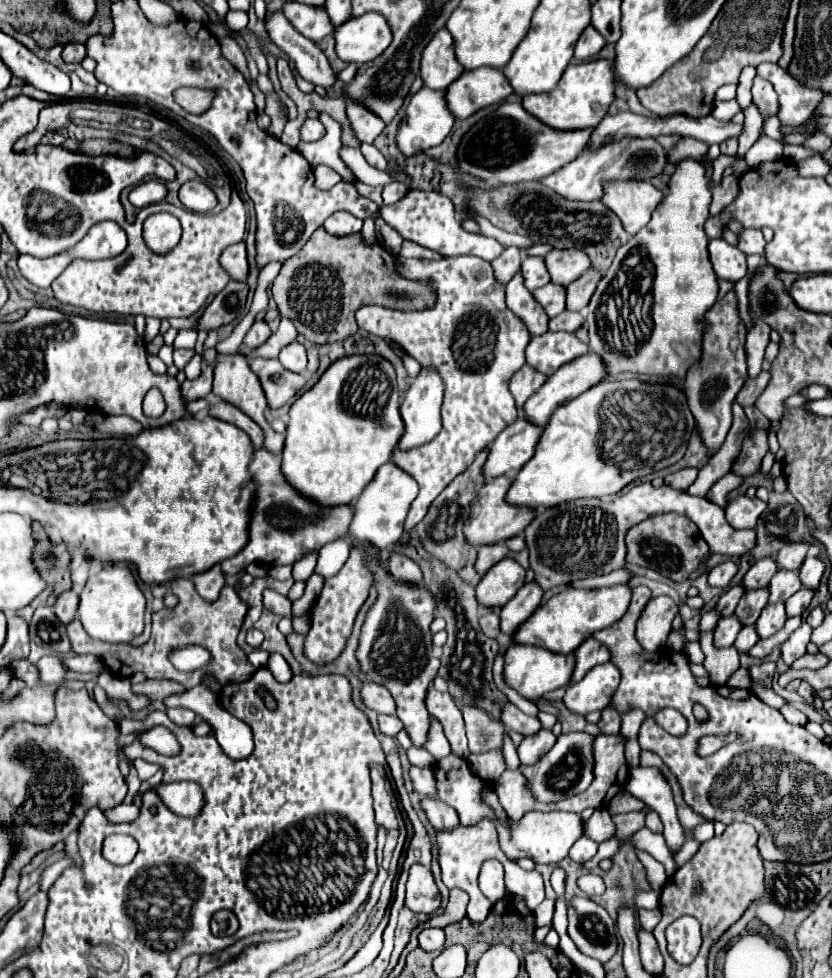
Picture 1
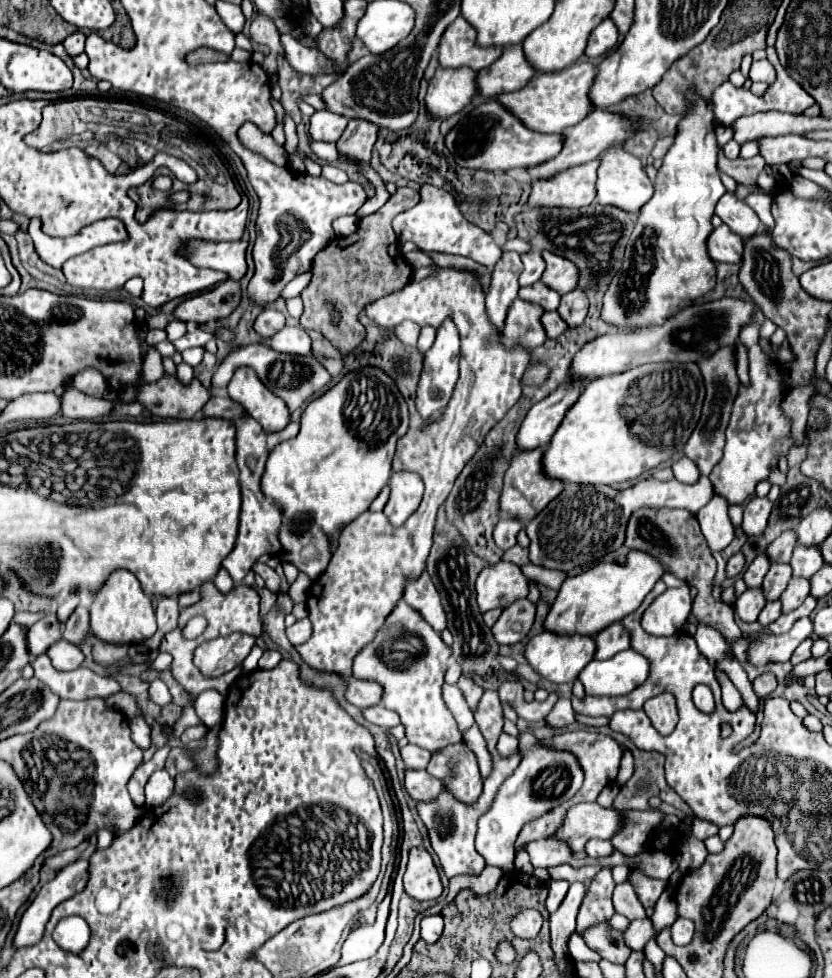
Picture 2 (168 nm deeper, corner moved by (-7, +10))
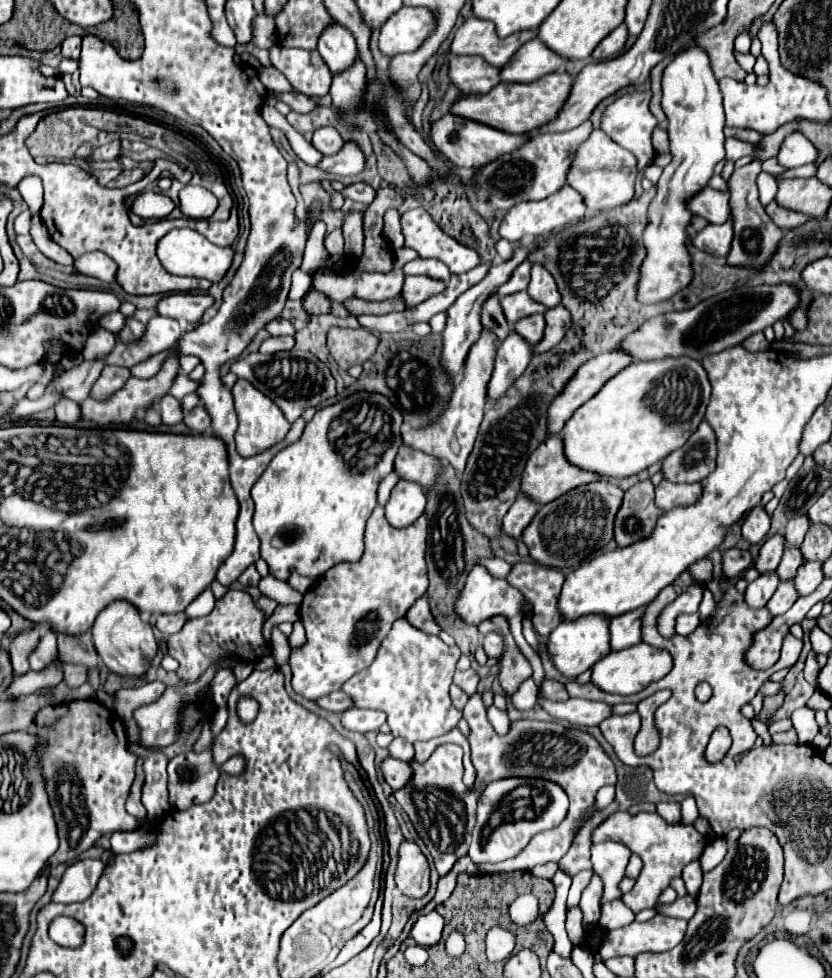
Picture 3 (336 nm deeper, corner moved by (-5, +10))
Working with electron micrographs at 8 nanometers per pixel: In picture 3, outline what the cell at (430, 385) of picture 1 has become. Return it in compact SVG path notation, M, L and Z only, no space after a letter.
M529 240L529 242L521 244L519 248L515 248L515 250L513 250L513 256L511 256L507 262L493 264L493 266L489 268L487 276L485 276L479 284L471 286L467 292L463 292L463 294L455 300L455 304L447 310L447 312L449 312L449 318L447 318L447 326L445 326L445 330L443 330L443 356L441 356L441 366L445 366L445 372L447 372L451 378L457 374L457 370L461 370L461 366L465 364L465 358L467 358L469 348L471 348L473 342L477 342L479 336L481 336L481 330L483 330L483 328L481 328L481 308L483 308L483 302L485 302L499 286L503 286L503 284L511 278L513 270L515 270L523 260L527 260L527 256L533 254L537 248L539 248L539 244L537 244L535 240Z

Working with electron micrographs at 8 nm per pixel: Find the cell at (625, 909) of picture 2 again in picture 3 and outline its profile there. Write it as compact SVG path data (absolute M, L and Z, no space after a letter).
M613 900L602 906L599 925L610 931L630 924L634 919L635 914L623 904L623 900Z

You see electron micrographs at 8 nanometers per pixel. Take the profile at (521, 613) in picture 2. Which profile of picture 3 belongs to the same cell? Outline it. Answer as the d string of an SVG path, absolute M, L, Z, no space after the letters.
M487 634L485 640L483 640L483 648L485 648L485 654L489 658L499 658L501 656L501 634Z

